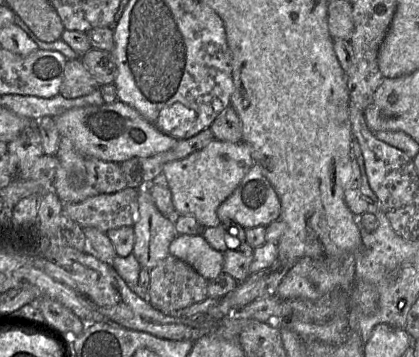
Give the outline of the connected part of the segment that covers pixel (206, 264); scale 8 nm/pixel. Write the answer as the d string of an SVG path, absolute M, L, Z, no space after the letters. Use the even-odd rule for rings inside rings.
M177 234L169 254L191 265L208 281L223 272L223 253L213 249L202 235Z

